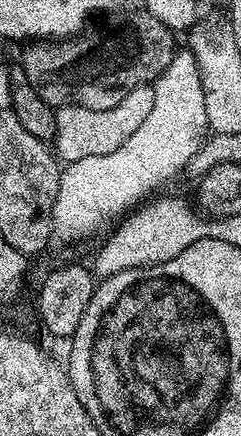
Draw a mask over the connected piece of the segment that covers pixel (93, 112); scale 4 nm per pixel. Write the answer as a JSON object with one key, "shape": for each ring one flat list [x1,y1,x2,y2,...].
{"shape":[[147,85,132,89,120,105,112,105,112,109,88,109,87,107,60,107,55,110,56,133,52,140,53,150,63,164,84,161,84,157,100,157,100,153,112,153,112,149,120,149,140,124,148,118,152,110,153,86]]}

